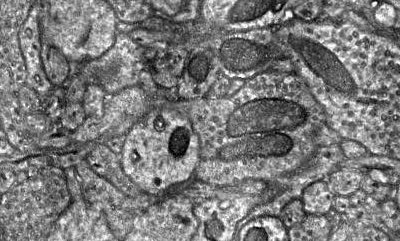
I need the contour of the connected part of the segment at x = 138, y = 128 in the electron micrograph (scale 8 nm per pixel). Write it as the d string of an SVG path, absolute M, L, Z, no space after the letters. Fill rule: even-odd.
M153 107L127 133L120 162L123 172L143 193L160 195L194 176L199 153L199 137L188 117L166 107Z

